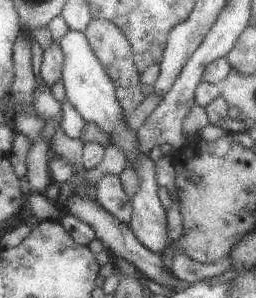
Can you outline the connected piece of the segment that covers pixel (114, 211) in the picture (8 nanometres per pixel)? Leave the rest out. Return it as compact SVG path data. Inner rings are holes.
M105 175L96 184L96 201L115 218L129 224L132 206L128 194L123 190L119 175Z

